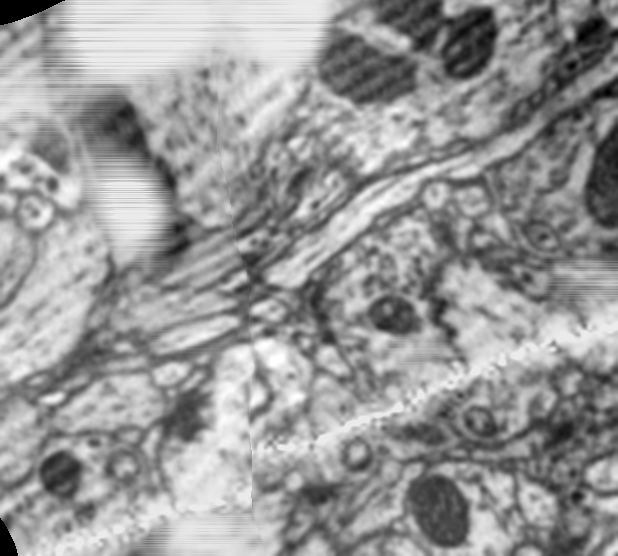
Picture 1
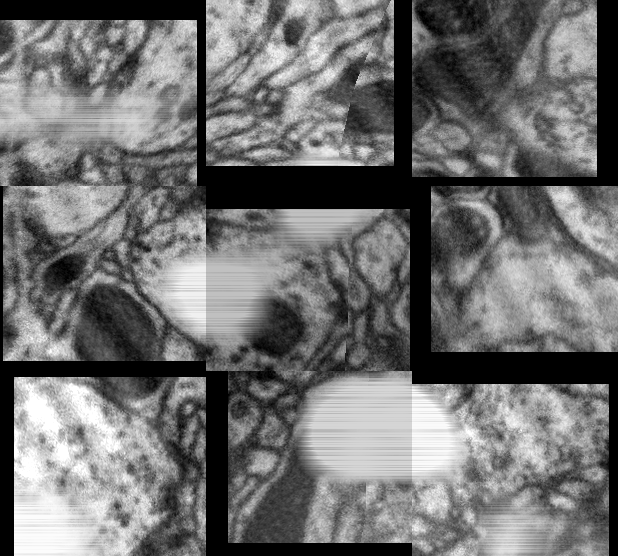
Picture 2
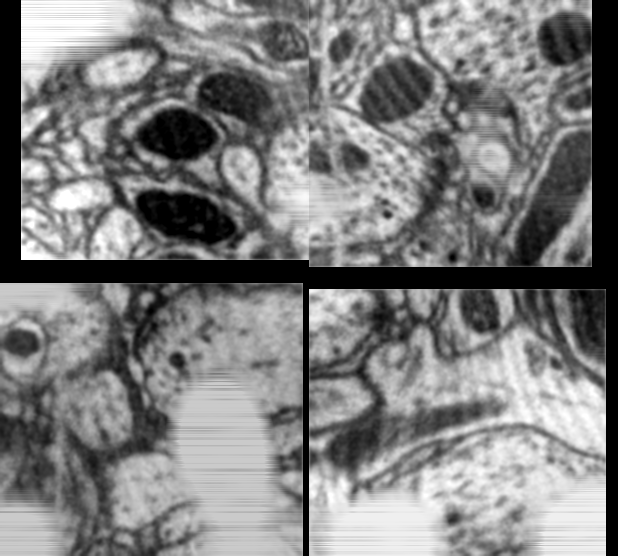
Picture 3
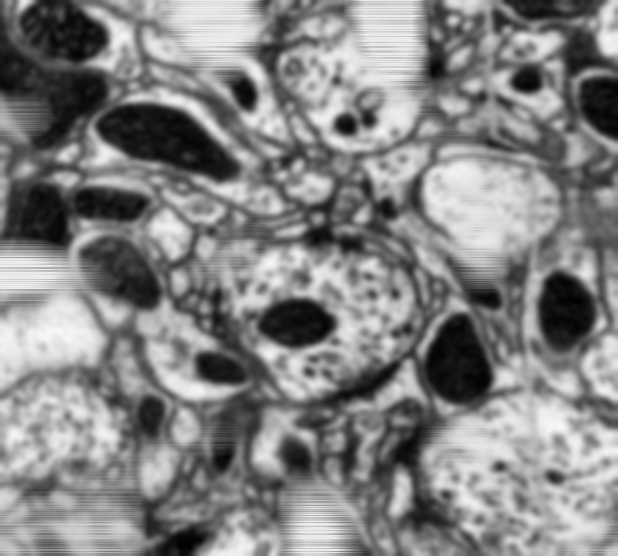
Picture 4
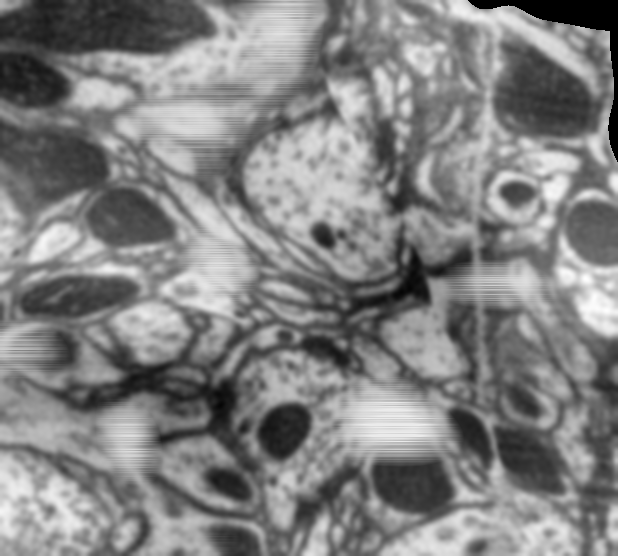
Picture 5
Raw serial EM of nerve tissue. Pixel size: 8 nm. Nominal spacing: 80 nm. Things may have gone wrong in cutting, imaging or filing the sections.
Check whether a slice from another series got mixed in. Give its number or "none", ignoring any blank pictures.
1

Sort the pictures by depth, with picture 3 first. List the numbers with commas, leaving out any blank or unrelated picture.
3, 5, 2, 4

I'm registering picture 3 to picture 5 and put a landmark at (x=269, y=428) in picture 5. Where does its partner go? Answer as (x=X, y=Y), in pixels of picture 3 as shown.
(x=582, y=37)

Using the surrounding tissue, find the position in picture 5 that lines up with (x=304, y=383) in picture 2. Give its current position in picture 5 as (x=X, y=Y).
(x=270, y=520)

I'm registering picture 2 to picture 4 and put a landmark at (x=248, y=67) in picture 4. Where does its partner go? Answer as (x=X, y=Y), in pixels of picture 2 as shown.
(x=295, y=0)

